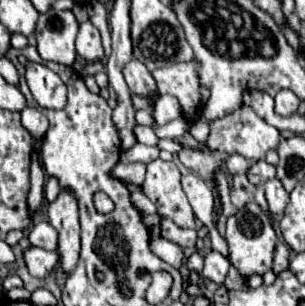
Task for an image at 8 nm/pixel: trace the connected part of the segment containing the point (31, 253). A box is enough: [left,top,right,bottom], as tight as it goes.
[25,247,59,279]

